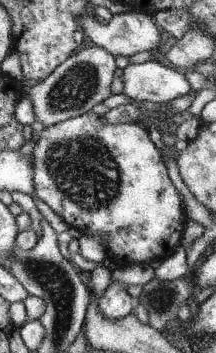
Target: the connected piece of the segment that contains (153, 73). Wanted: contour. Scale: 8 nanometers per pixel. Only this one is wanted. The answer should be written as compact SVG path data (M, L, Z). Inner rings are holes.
M151 60L125 66L121 77L122 93L135 101L169 102L191 90L183 74Z

